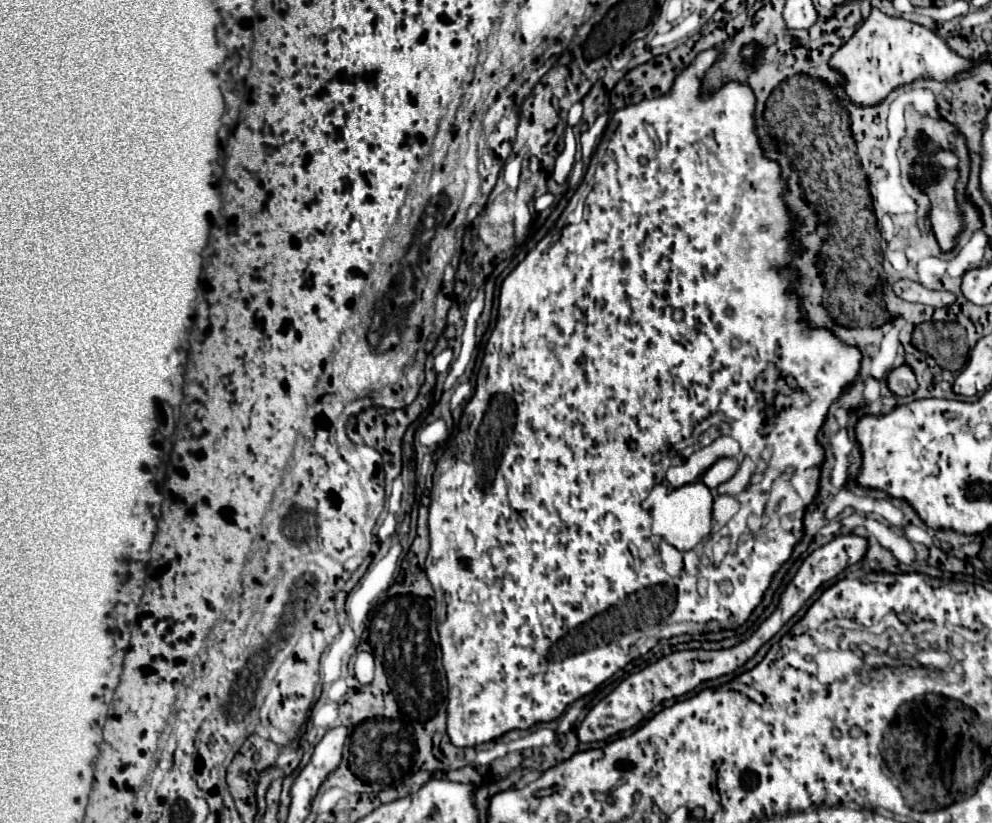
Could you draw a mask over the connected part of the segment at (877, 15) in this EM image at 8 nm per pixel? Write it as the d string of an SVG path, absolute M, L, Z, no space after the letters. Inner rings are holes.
M873 8L869 18L859 26L853 38L831 56L829 66L843 74L845 94L851 98L851 102L855 102L857 106L871 106L885 100L893 88L909 84L923 76L947 82L959 72L965 72L971 62L957 56L929 28L913 24L905 18L891 18Z

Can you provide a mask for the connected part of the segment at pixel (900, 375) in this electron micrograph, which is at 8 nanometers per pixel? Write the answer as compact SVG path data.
M899 366L889 374L889 388L897 396L911 396L917 390L917 380L909 366Z

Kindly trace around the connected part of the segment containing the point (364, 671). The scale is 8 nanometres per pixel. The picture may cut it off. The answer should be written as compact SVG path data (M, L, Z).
M359 652L355 660L355 676L361 686L373 682L373 656L369 652Z

